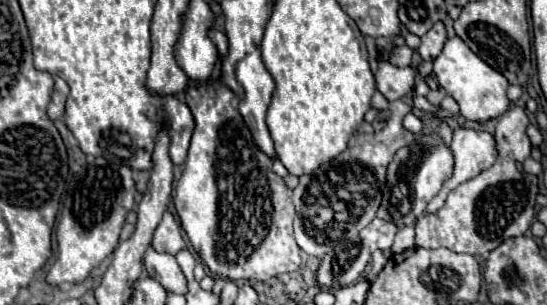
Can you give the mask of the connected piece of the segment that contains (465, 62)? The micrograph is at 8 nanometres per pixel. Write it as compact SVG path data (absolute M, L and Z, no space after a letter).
M453 36L445 42L443 52L433 62L433 72L437 76L437 84L459 104L465 120L471 122L493 120L499 118L509 108L509 100L505 96L509 84L505 76L495 72L489 64L485 64L479 56L475 56L471 48L467 48L467 44L459 40L459 36Z

